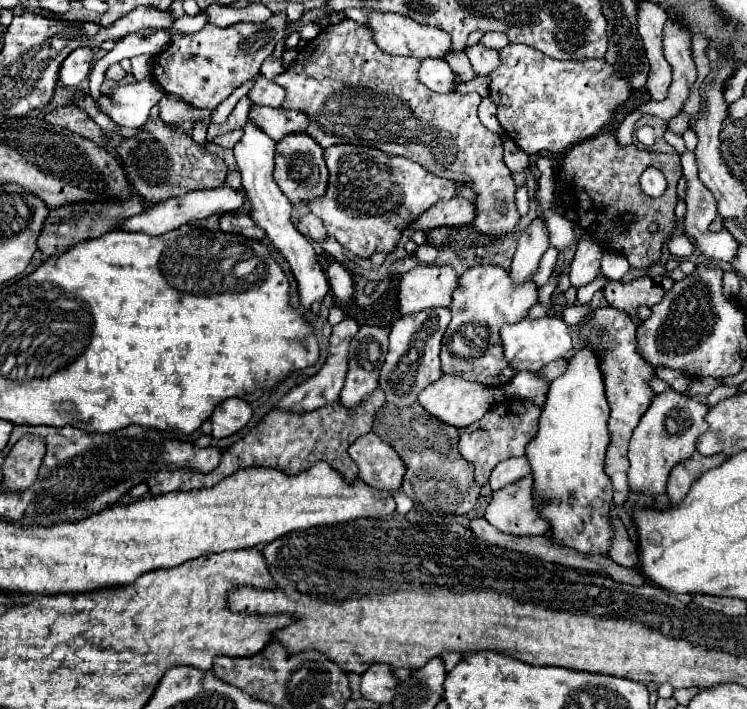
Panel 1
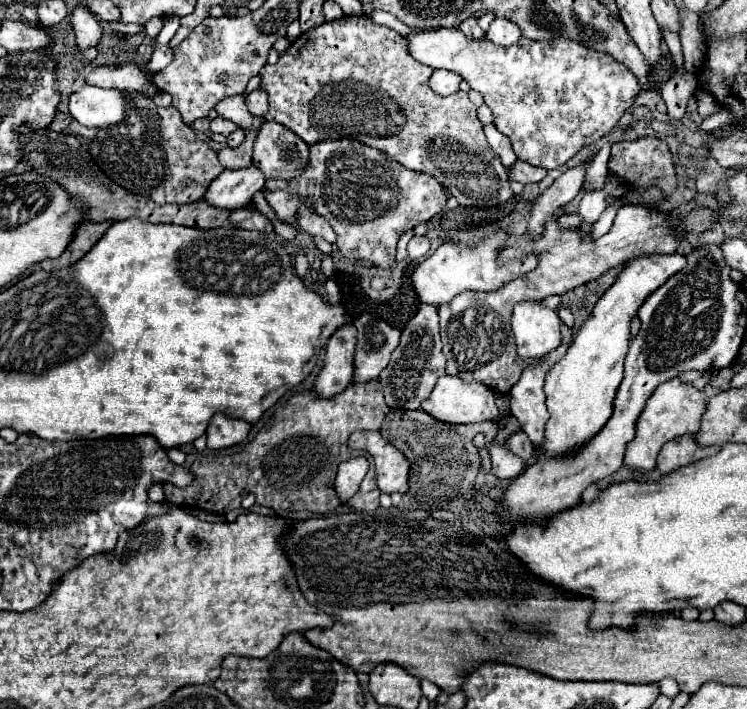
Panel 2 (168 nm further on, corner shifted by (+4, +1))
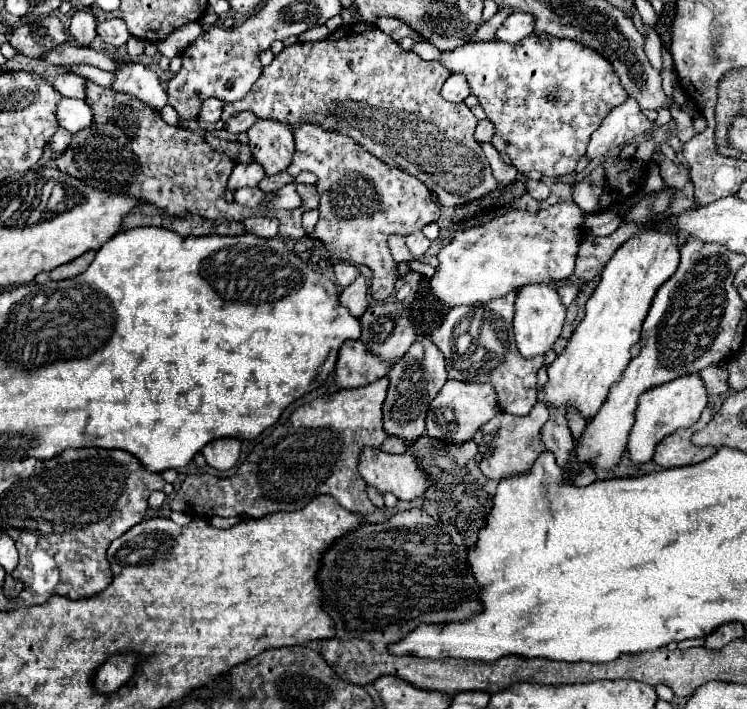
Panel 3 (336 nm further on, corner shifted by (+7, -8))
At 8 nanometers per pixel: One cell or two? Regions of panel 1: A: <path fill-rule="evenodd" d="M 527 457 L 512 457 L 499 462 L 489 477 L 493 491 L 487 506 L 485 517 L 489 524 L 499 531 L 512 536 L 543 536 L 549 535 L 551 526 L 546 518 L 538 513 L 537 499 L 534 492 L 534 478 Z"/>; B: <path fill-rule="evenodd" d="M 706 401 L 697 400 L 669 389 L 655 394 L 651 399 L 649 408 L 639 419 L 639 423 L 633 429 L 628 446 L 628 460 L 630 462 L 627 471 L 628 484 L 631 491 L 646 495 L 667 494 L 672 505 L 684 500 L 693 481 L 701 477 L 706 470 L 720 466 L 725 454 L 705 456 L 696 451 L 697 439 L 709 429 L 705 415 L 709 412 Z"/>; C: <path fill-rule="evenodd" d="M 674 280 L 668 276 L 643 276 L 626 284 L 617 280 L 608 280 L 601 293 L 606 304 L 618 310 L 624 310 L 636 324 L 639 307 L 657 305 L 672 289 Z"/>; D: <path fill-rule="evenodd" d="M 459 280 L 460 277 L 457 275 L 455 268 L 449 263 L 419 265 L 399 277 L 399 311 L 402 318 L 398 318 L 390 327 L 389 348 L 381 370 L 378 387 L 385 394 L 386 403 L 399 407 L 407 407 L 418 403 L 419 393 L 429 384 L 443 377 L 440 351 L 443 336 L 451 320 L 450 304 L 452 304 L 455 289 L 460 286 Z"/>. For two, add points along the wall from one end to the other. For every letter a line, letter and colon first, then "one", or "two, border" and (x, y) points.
A: two, border (529, 473), (511, 483), (493, 491)
B: two, border (695, 451), (683, 461), (680, 461), (668, 473), (665, 486), (666, 492)
C: one
D: two, border (449, 307), (430, 307), (402, 316)

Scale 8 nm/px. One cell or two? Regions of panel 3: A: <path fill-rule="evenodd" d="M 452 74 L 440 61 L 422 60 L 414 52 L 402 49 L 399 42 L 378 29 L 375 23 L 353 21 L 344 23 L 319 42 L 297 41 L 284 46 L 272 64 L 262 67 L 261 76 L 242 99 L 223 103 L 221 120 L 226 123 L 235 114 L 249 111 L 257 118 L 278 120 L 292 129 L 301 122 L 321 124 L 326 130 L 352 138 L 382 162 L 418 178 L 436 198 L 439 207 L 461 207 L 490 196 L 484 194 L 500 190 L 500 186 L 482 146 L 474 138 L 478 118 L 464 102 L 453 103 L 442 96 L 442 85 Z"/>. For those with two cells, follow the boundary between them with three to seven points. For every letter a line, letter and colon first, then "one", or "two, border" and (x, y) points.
A: one

